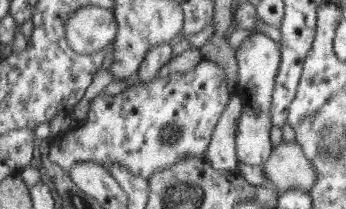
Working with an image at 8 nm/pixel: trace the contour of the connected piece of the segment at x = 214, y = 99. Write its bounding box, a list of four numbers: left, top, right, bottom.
[48,58,230,178]

